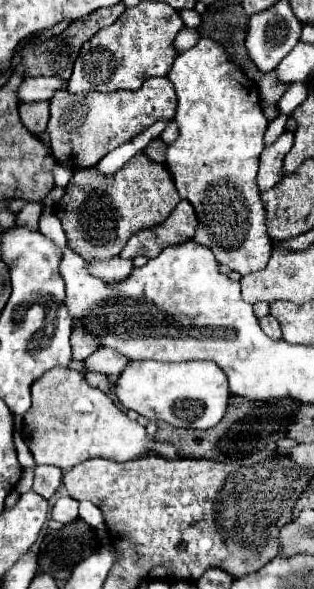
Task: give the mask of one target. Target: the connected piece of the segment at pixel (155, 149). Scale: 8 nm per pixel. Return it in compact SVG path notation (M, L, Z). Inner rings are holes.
M155 138L155 140L151 140L151 142L145 146L143 154L147 154L153 162L163 164L163 162L165 162L165 148L167 148L167 144L165 144L161 138Z

